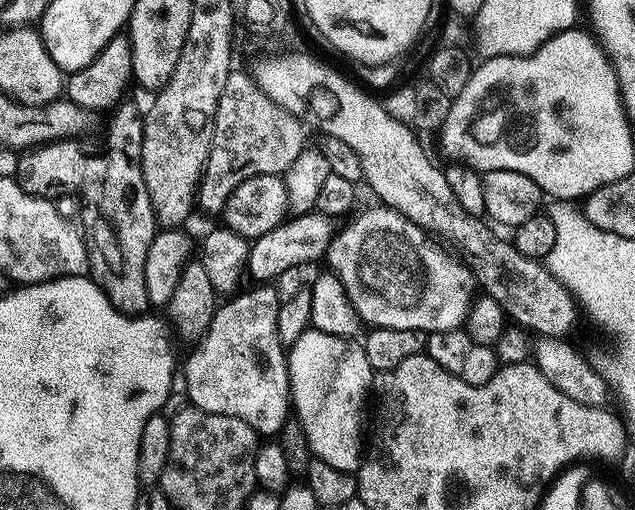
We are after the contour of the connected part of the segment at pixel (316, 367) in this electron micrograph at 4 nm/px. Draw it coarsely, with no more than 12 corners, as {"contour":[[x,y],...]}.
{"contour":[[307,329],[287,357],[311,454],[359,472],[374,372],[363,346]]}

